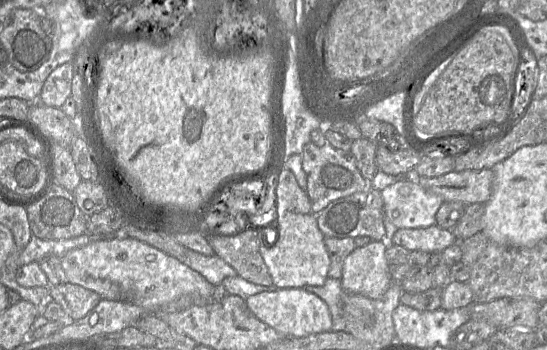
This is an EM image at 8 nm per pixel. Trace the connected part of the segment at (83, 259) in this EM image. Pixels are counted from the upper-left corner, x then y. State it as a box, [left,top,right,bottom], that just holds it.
[61,236,216,311]

